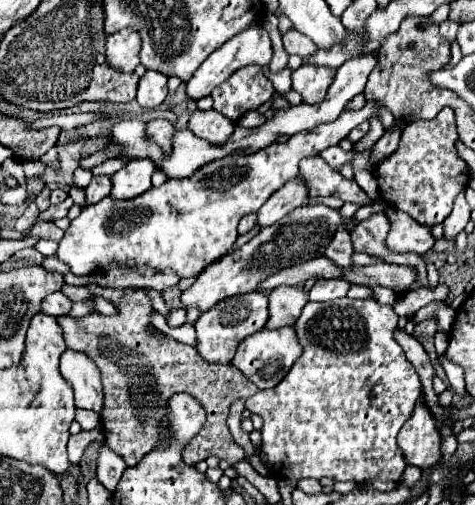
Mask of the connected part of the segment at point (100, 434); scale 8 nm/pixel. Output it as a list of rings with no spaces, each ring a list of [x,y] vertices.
[[[97,426],[94,430],[82,430],[76,435],[71,435],[67,443],[68,459],[74,465],[78,465],[82,458],[82,454],[88,446],[88,442],[98,441],[101,442],[105,439],[104,430],[102,426]]]

